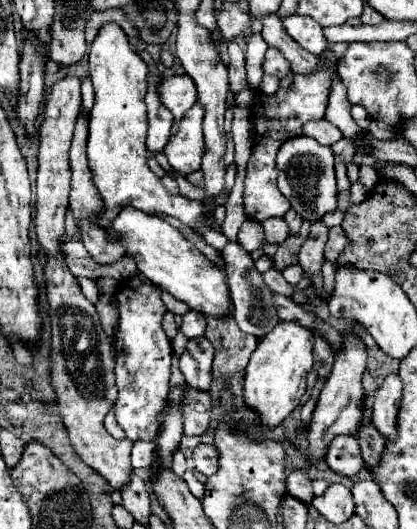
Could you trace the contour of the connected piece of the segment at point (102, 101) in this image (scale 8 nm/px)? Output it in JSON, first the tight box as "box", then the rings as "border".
{"box":[88,24,228,250],"border":[[[116,24],[104,26],[98,32],[96,40],[90,48],[90,80],[94,84],[96,100],[90,112],[90,128],[88,128],[88,166],[92,172],[94,186],[104,202],[104,210],[96,218],[96,224],[104,230],[110,230],[112,220],[124,206],[138,208],[152,216],[172,216],[182,220],[194,230],[200,230],[202,238],[222,250],[228,244],[228,238],[204,226],[204,210],[200,202],[188,200],[180,194],[170,194],[162,184],[160,178],[148,168],[148,150],[146,150],[146,104],[144,96],[148,92],[148,66],[146,62],[130,50],[126,34]]]}

